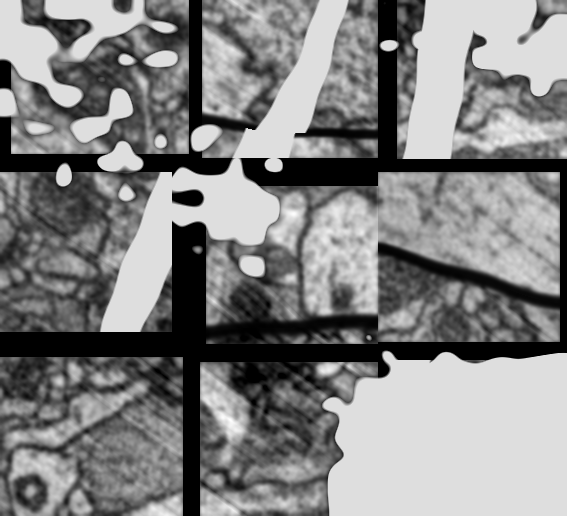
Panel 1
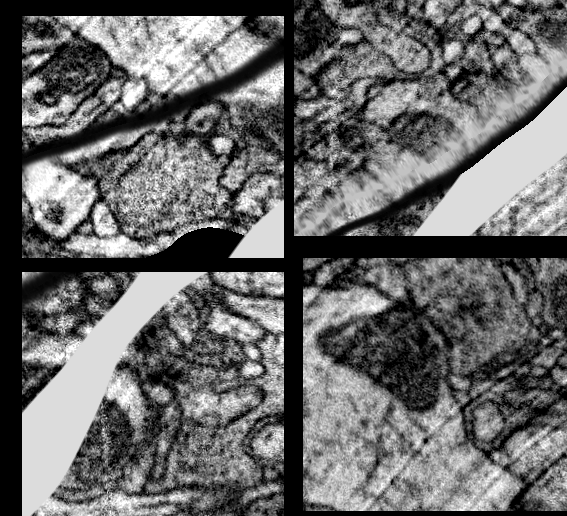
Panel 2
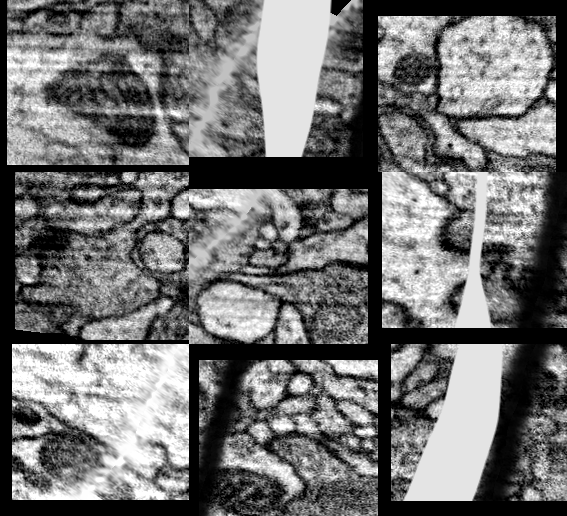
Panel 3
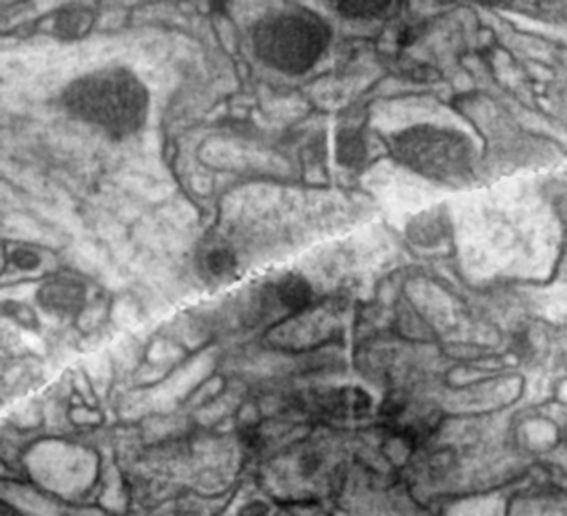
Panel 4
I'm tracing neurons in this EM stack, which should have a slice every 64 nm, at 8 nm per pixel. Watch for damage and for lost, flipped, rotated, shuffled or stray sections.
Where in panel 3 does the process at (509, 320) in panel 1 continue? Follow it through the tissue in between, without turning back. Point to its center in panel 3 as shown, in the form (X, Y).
(389, 319)

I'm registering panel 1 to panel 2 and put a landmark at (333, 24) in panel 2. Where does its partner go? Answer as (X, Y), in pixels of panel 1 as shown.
(106, 198)

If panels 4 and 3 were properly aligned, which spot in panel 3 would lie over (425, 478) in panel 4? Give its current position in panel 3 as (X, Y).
(60, 298)

